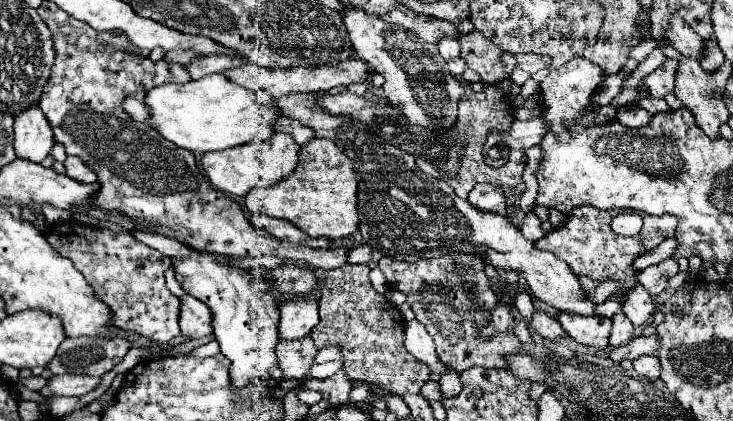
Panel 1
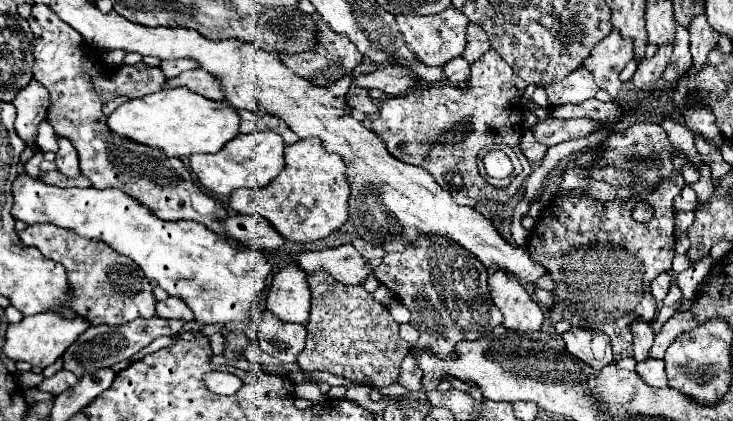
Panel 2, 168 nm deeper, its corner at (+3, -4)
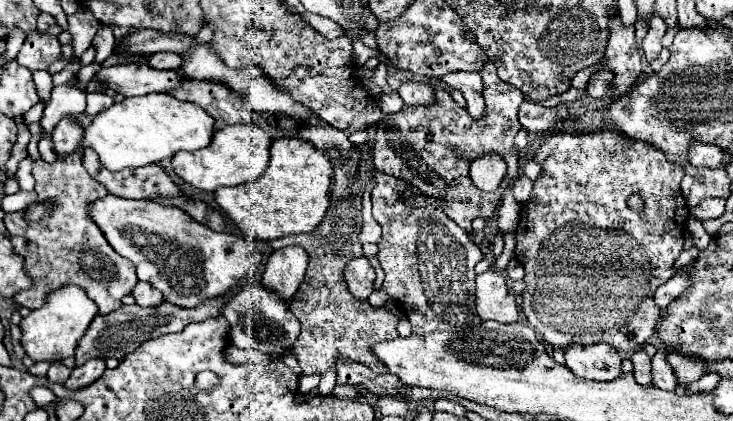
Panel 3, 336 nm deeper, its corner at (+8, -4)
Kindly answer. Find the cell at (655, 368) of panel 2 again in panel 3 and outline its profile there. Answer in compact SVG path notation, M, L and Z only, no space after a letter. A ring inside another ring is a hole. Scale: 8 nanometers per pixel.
M656 352L652 358L652 384L660 390L674 390L678 386L676 376L666 362L664 352Z

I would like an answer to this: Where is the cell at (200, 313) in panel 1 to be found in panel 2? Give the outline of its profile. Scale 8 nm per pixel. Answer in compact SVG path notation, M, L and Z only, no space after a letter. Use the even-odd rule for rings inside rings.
M169 296L167 300L161 300L155 304L155 312L161 318L175 318L175 320L185 320L185 322L193 322L193 312L189 312L189 308L185 308L185 304L181 304L181 300Z

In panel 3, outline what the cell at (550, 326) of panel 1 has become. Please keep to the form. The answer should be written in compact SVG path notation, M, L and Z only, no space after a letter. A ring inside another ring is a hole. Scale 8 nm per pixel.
M498 268L476 276L476 310L482 320L496 320L502 324L518 320L520 308L516 296L510 292L506 276Z

